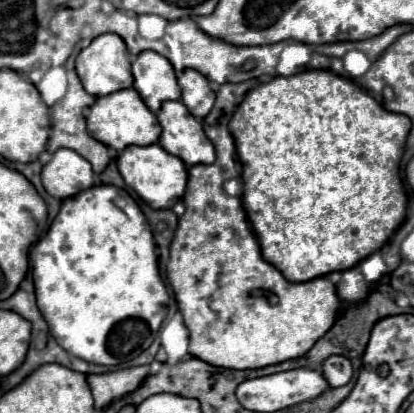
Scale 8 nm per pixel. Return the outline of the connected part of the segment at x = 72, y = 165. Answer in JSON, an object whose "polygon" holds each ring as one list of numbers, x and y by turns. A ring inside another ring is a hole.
{"polygon":[[62,149,62,151,56,151,52,155,52,161,48,165,44,165,44,169,42,169,42,185,52,197,68,199,68,197,74,197,80,191,94,185,94,171,92,171,90,163,86,163,86,159,82,159,76,151]]}

